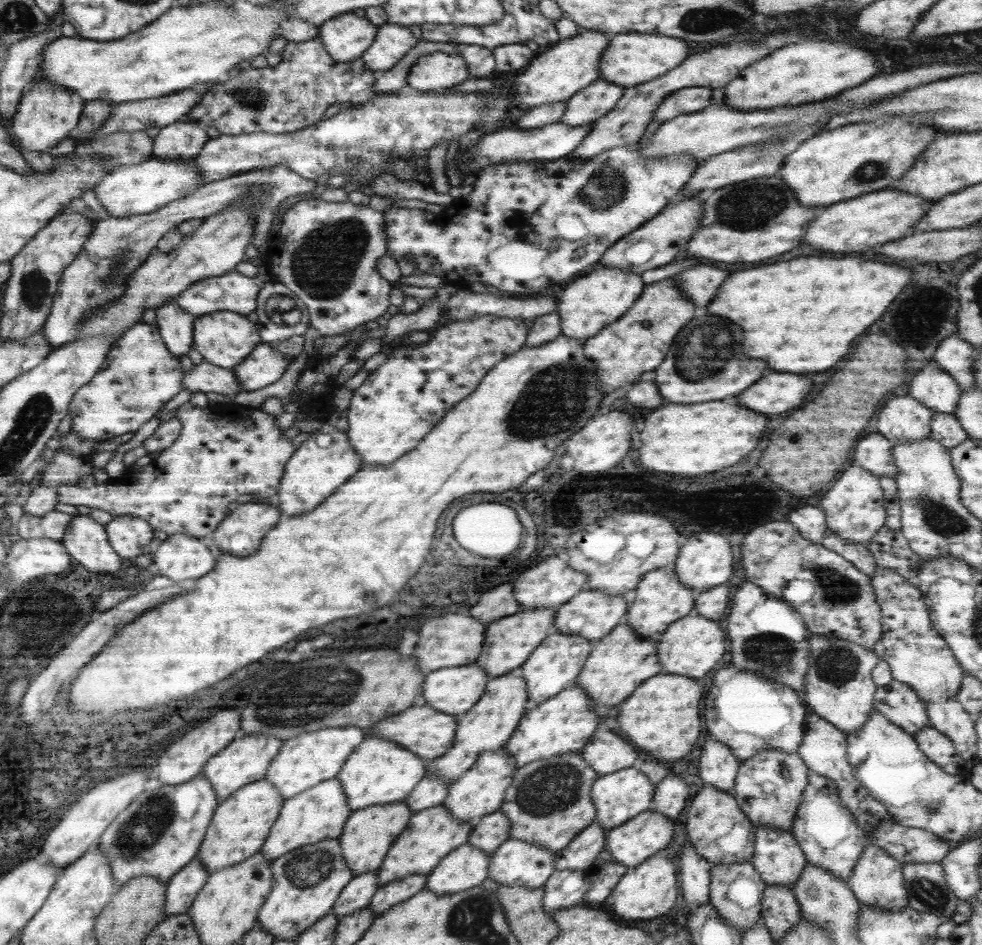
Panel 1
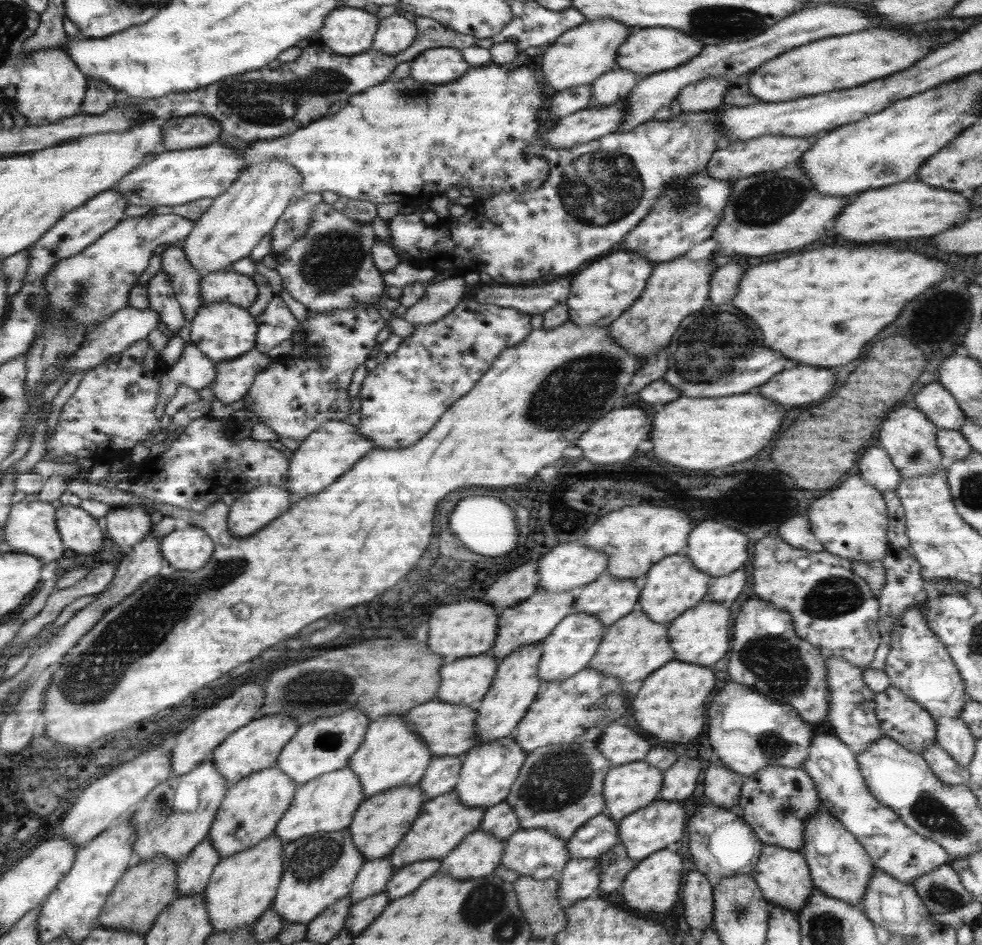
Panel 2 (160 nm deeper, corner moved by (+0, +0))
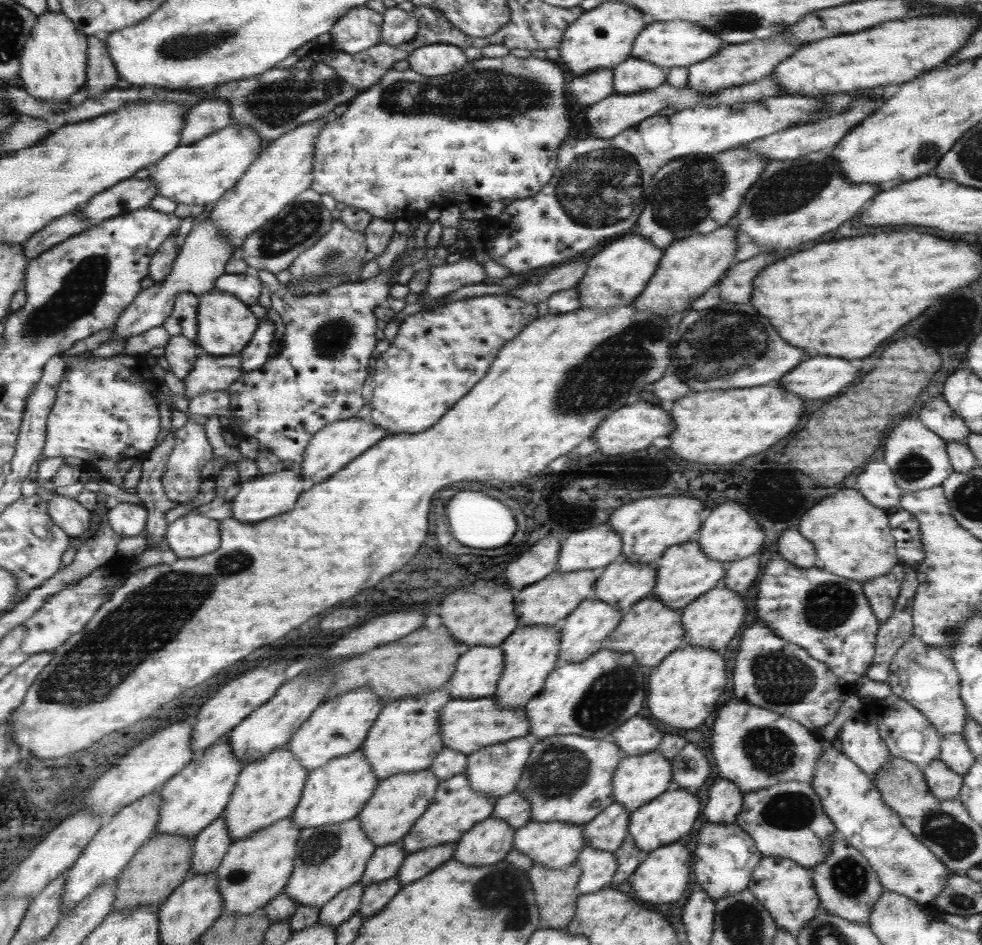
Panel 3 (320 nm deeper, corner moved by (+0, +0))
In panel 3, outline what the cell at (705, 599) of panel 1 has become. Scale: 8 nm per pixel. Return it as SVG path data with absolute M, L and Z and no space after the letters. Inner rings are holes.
M759 553L731 562L722 562L722 567L724 578L721 578L720 585L745 596L743 590L747 590L749 584L757 578L755 574L759 574Z

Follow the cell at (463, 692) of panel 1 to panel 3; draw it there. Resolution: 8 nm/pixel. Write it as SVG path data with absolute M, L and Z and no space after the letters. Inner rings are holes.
M499 647L464 648L446 684L451 699L466 700L491 697L503 670L503 653Z

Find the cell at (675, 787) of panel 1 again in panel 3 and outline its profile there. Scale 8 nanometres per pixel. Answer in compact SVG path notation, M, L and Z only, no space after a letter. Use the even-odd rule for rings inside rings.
M691 743L684 744L669 761L671 785L687 789L690 793L697 791L709 776L709 764L701 749Z

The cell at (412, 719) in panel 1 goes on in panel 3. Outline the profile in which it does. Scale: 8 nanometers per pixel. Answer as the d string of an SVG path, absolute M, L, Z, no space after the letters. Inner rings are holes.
M493 696L478 699L450 699L438 712L442 748L450 748L469 754L478 748L505 742L513 738L529 737L529 721L526 719L524 707L500 707Z

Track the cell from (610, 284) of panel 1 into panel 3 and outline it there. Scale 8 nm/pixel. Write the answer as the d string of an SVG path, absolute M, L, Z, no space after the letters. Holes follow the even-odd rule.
M633 231L621 236L621 238L617 238L617 242L615 240L609 242L605 248L600 246L599 251L588 260L586 271L576 284L575 289L578 290L580 307L605 310L617 305L631 303L652 277L661 255L662 252L657 247L654 247L649 240Z

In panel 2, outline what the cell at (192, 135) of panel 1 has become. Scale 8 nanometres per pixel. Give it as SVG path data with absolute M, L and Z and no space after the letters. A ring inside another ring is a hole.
M196 114L167 119L161 124L162 150L201 148L218 138L219 123L209 115Z

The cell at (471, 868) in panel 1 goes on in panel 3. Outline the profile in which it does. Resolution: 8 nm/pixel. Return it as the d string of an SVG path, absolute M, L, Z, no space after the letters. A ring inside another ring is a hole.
M485 818L465 831L455 842L451 858L463 866L489 866L512 849L514 830L503 819Z

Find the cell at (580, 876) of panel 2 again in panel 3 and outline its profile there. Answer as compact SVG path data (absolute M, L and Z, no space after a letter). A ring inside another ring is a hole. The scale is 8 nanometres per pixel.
M587 846L581 849L574 863L579 868L579 881L575 888L580 894L608 887L612 882L611 876L617 869L617 860L612 853Z

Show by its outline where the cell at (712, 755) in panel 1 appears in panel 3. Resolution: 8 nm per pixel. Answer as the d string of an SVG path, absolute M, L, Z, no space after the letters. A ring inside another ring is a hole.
M714 778L708 790L707 802L702 811L706 822L713 824L734 824L741 810L742 792L724 778Z

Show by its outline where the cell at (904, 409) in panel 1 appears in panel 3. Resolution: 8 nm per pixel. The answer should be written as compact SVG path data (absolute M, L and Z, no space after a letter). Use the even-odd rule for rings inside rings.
M902 416L894 421L883 440L883 462L889 467L894 483L903 491L933 489L952 473L952 466L941 438L925 428L916 416Z

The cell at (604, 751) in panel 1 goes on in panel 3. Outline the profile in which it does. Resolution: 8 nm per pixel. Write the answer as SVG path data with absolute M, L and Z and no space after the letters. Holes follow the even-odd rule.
M633 715L612 730L607 738L617 745L623 755L637 756L655 750L663 735L647 719Z

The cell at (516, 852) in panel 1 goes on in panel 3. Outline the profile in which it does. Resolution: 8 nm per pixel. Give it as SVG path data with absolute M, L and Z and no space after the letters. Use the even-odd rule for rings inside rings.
M527 821L523 826L514 830L512 848L519 853L529 857L531 863L541 864L541 868L566 868L575 862L584 844L584 832L582 825L577 823L566 823L561 821L537 822Z

